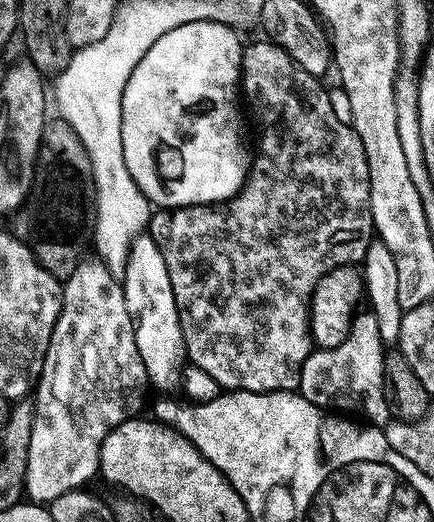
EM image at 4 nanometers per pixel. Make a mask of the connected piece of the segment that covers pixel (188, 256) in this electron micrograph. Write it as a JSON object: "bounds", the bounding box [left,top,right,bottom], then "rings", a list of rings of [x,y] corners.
{"bounds":[147,38,375,392],"rings":[[[260,38],[253,45],[246,47],[241,54],[241,75],[243,92],[250,96],[261,108],[269,108],[265,116],[273,120],[269,129],[261,136],[261,144],[269,148],[265,156],[252,161],[251,173],[245,187],[231,199],[216,204],[188,204],[185,208],[174,208],[168,212],[157,210],[149,217],[147,234],[155,242],[170,276],[171,289],[174,291],[175,306],[181,323],[183,352],[189,355],[198,373],[210,376],[213,381],[225,390],[243,392],[292,392],[301,387],[301,365],[305,363],[315,345],[311,335],[311,301],[315,286],[333,268],[341,264],[360,265],[364,261],[369,245],[375,240],[373,211],[369,201],[369,167],[367,154],[363,150],[363,142],[353,129],[352,123],[345,123],[335,116],[331,98],[326,86],[316,76],[307,74],[296,62],[285,53],[278,44],[268,38]]]}

